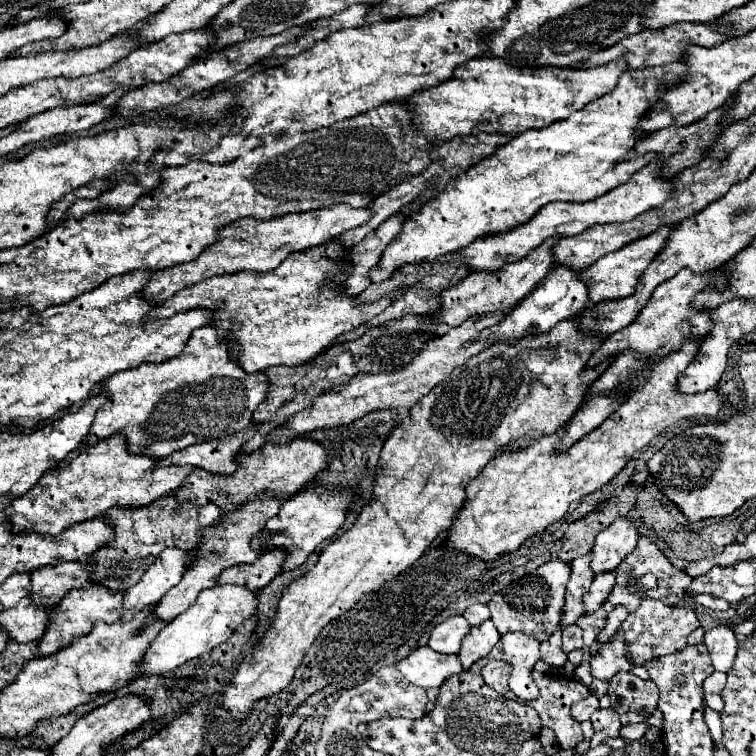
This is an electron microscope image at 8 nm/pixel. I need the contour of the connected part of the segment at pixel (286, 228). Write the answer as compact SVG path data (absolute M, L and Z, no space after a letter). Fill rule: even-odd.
M337 204L331 208L321 208L321 210L303 212L303 214L283 214L283 216L275 216L269 220L259 220L259 218L237 220L233 224L227 224L227 228L219 232L219 240L207 246L195 260L187 264L177 264L175 268L167 268L163 272L155 272L151 280L143 286L139 296L143 296L143 300L149 300L151 304L161 304L167 298L171 298L175 292L187 286L199 284L213 276L235 274L241 270L251 270L251 272L273 270L291 252L321 246L329 242L333 236L343 234L345 230L363 226L365 222L369 222L369 218L371 218L369 208L351 208L347 204Z

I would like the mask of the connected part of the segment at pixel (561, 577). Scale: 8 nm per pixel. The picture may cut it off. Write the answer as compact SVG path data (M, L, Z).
M553 560L553 562L547 562L541 568L537 568L537 572L527 574L515 582L511 582L503 590L499 590L489 602L491 620L497 628L497 632L507 634L507 632L519 630L529 636L535 636L537 640L547 640L547 636L551 636L551 632L559 630L567 578L569 578L569 564L565 564L561 560Z

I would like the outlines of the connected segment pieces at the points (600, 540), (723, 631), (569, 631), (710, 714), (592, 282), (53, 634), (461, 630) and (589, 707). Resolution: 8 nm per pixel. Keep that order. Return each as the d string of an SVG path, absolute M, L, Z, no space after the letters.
M617 518L611 526L601 530L591 548L591 570L595 574L615 570L621 560L635 548L639 540L637 526L627 518Z
M717 626L705 632L703 644L709 650L711 656L711 666L719 672L727 672L733 666L735 652L737 652L737 640L731 628L727 626Z
M573 624L573 626L567 626L563 628L563 650L565 652L571 652L571 650L577 650L583 646L583 640L581 640L581 630Z
M705 708L705 722L707 722L709 732L711 732L711 736L713 736L713 742L715 742L715 744L721 742L721 732L723 732L723 728L721 728L719 712L715 712L715 710L711 710L711 708Z
M673 226L659 228L659 232L653 232L651 236L639 238L635 242L629 242L623 248L619 248L617 252L605 254L595 264L591 264L583 272L579 272L579 280L585 282L585 286L589 290L589 300L591 302L601 302L601 300L611 300L611 298L631 296L631 292L635 290L635 284L639 282L639 276L645 270L645 266L651 264L651 260L655 258L655 254L663 248L663 244L665 244L665 240L667 240L667 236L669 236L671 230L673 230Z
M89 584L89 586L75 588L75 590L67 592L67 596L55 606L55 610L49 616L47 630L39 640L39 656L55 654L57 650L71 644L75 638L85 636L97 620L113 624L115 620L119 620L121 604L123 604L123 594L121 592L109 592L107 588L97 588L95 584Z
M451 616L445 622L437 624L429 634L429 646L441 654L457 654L459 644L471 626L463 616Z
M591 694L591 696L587 696L585 700L581 700L581 702L573 704L573 708L571 708L571 718L573 718L573 720L577 720L577 722L589 720L589 718L591 718L591 714L593 714L597 708L599 708L599 700Z

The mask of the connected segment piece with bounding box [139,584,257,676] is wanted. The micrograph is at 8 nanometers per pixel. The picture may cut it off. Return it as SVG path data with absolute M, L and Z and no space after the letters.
M233 584L213 586L203 590L193 606L189 606L183 614L179 614L173 622L169 622L157 638L149 644L149 650L139 660L139 676L165 674L185 664L185 660L193 660L215 646L223 644L247 616L253 616L257 608L257 594L249 588L239 588Z

